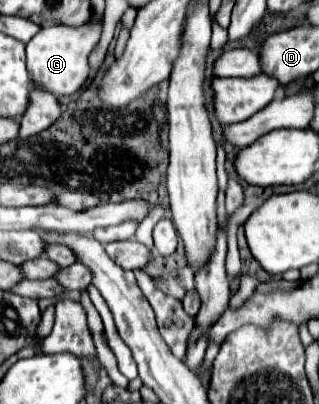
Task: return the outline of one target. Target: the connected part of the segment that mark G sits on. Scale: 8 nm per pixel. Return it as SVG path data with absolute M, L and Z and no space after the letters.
M52 26L52 28L42 28L26 44L28 72L30 72L32 82L36 86L40 86L44 92L54 94L56 98L74 94L86 82L86 78L90 74L88 56L94 50L94 46L98 44L100 32L102 32L100 26L80 26L80 28Z

